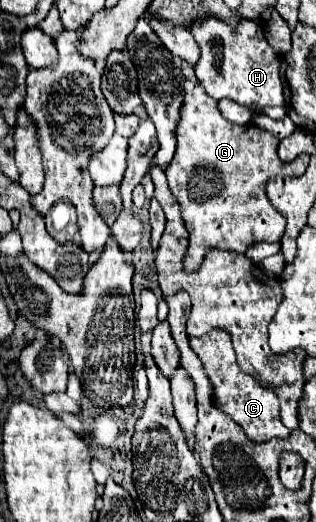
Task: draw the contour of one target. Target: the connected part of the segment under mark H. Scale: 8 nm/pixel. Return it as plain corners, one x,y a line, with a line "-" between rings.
206,18
194,22
190,26
190,32
196,38
202,52
200,62
194,70
200,80
200,86
206,90
208,96
216,100
228,98
256,110
262,110
266,106
284,106
280,56
266,42
266,36
260,30
258,22
242,20
236,32
232,32
232,28
226,22
218,18

